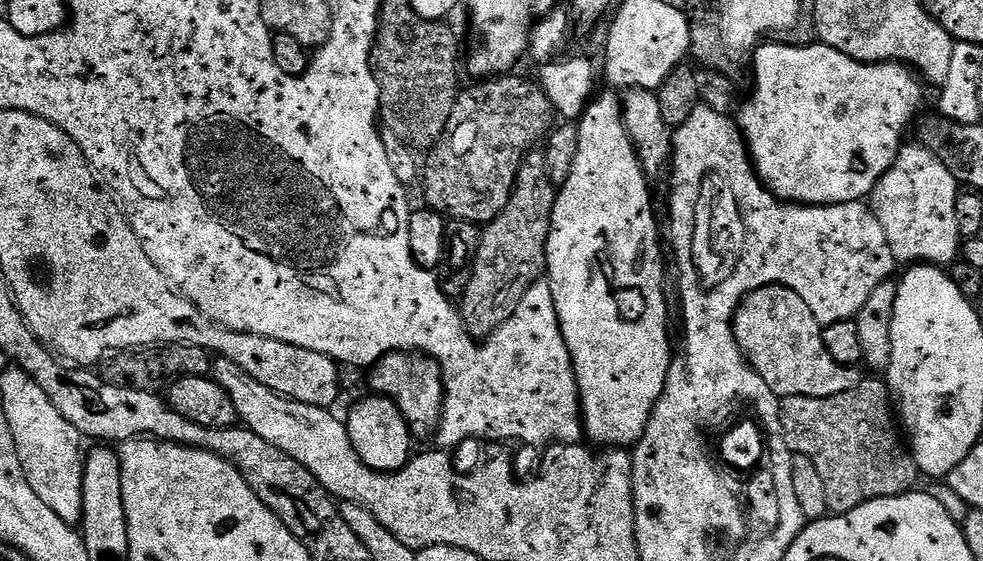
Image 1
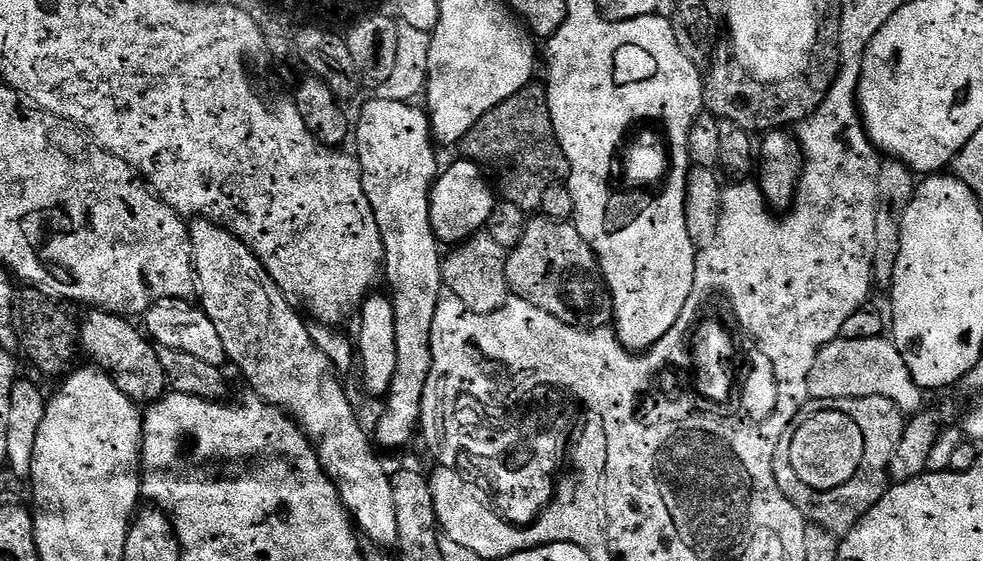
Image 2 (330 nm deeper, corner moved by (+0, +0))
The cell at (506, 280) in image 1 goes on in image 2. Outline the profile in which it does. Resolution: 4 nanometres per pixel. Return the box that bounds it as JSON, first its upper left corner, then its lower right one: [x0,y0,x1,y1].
[505,219,610,324]

